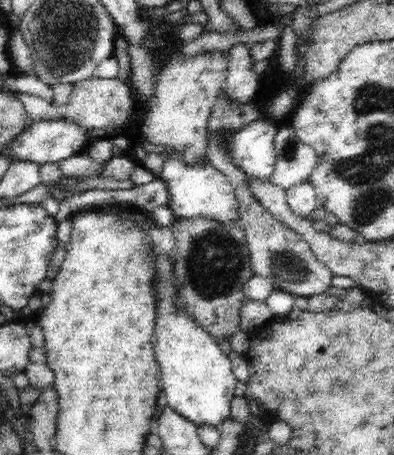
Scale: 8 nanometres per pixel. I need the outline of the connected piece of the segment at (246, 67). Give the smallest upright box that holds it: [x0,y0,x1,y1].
[226,44,259,104]

